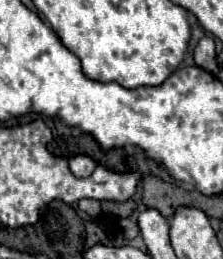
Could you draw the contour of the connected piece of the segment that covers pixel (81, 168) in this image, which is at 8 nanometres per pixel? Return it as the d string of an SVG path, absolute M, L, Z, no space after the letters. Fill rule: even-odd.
M77 155L69 161L69 171L75 175L75 177L89 177L95 169L95 161L87 155Z

